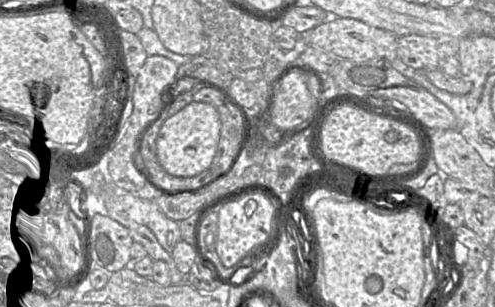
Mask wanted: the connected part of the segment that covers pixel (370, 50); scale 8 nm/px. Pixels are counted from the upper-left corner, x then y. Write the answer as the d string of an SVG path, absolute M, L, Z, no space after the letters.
M337 17L300 34L302 34L303 41L308 45L320 47L350 61L368 59L394 61L397 58L398 40L402 37L391 31L368 25L353 18L344 17Z

